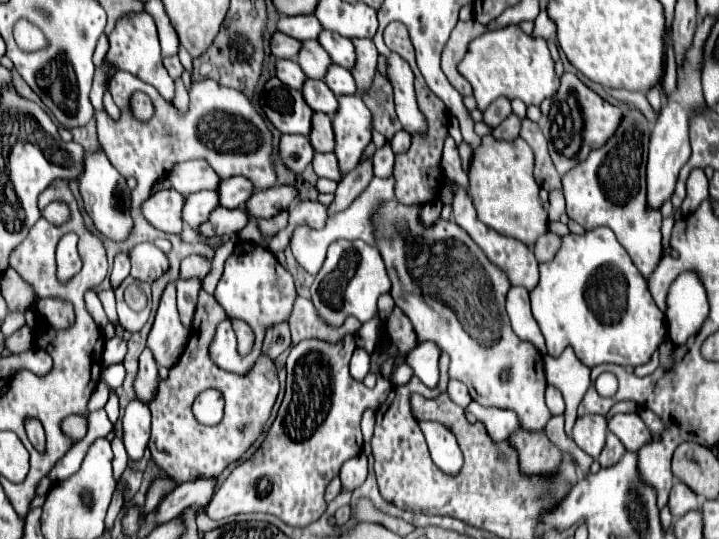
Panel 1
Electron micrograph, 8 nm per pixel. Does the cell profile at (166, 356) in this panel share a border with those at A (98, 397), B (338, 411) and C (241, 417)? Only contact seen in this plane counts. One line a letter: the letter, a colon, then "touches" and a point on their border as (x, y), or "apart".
A: apart
B: apart
C: touches (183, 349)

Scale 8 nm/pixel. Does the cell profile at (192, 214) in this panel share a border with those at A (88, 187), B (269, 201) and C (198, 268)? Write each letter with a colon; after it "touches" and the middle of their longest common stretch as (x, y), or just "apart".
A: apart
B: apart
C: apart

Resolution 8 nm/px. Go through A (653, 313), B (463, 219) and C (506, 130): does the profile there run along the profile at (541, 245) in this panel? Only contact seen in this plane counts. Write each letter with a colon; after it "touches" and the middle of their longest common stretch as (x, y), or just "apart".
A: touches (556, 254)
B: touches (534, 255)
C: touches (539, 237)

